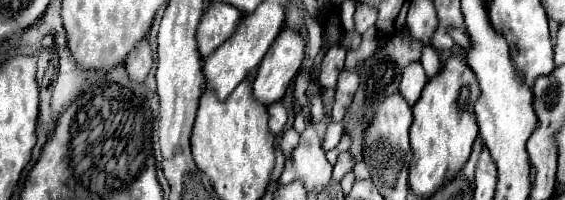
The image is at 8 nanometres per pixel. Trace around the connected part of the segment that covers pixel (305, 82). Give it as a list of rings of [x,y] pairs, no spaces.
[[[306,71],[298,74],[295,82],[294,98],[297,99],[302,109],[306,108],[309,104],[306,96],[306,91],[311,83],[310,74]]]

